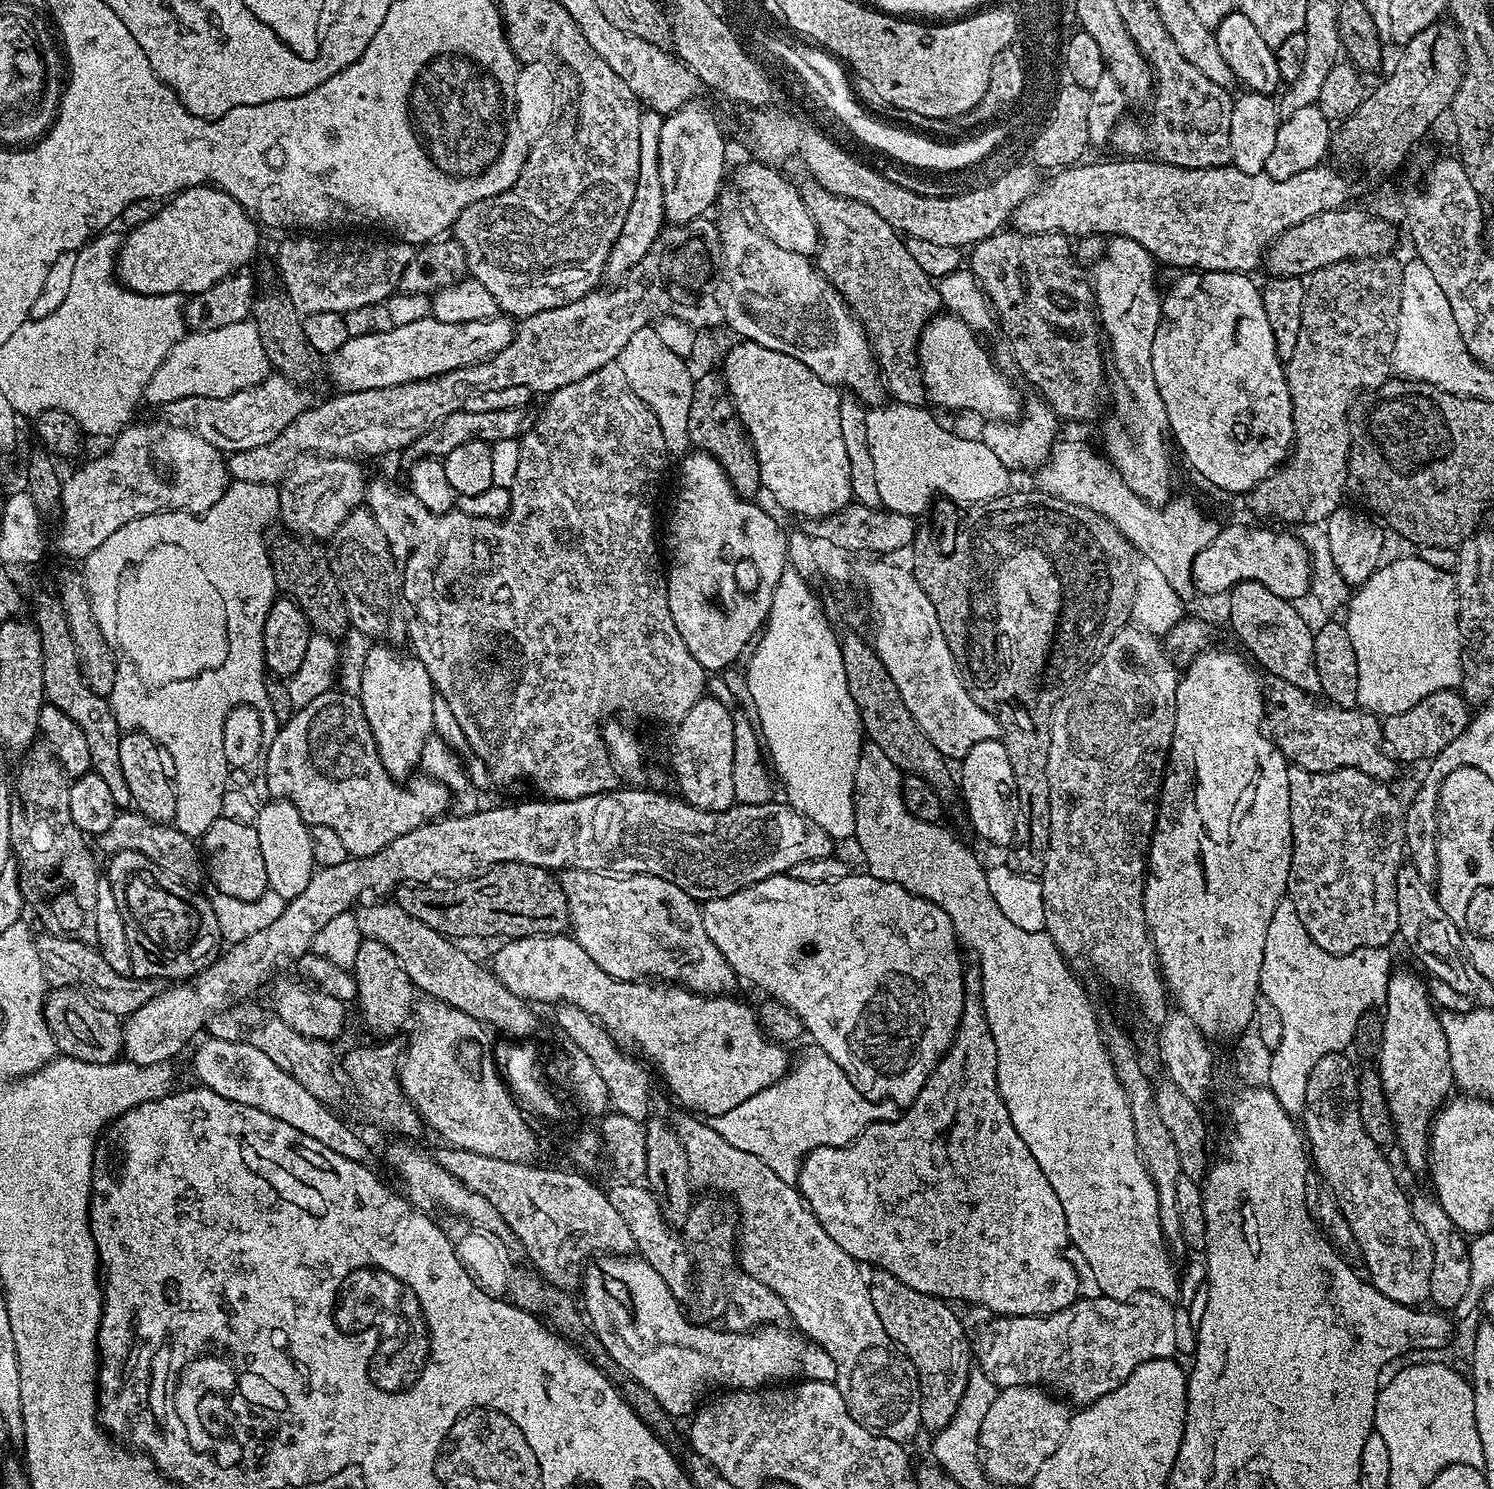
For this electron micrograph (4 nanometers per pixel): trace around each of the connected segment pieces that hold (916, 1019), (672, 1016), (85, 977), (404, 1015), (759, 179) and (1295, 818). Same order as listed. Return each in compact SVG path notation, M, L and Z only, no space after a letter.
M791 874L768 876L756 884L746 886L726 898L714 898L703 901L700 918L704 923L710 942L718 946L722 958L730 962L741 981L749 980L764 991L765 997L777 1000L794 1012L804 1023L804 1031L815 1047L826 1050L834 1062L854 1082L854 1086L867 1100L892 1100L901 1106L911 1105L922 1086L930 1078L930 1074L938 1066L938 1062L951 1046L954 1034L958 1030L958 1022L964 1005L964 970L965 961L960 961L961 945L956 938L956 931L946 914L934 902L921 896L915 896L910 890L898 886L889 880L879 880L867 874L850 874L846 878L838 878L838 882L815 884L814 882L798 882Z
M568 934L522 936L501 944L504 945L497 950L490 968L506 986L506 990L537 1005L573 1004L581 1008L604 1025L617 1047L637 1057L645 1056L656 1067L657 1074L668 1083L669 1090L688 1107L685 1109L693 1113L703 1114L708 1118L726 1114L726 1110L734 1110L734 1106L746 1102L746 1098L758 1094L758 1090L766 1090L766 1086L778 1082L789 1071L790 1056L784 1053L787 1051L781 1045L771 1043L765 1036L760 1023L756 1021L753 1005L732 1000L736 998L731 995L701 996L700 993L689 992L678 984L615 980Z
M40 934L35 937L36 949L43 962L47 975L60 979L61 985L77 989L88 999L94 1001L102 1010L110 1010L117 1018L127 1018L134 1014L152 996L157 995L153 981L148 978L137 978L135 975L123 976L118 970L110 967L110 962L92 944L84 944L72 936Z
M363 939L358 954L350 969L354 977L354 1000L360 1003L364 1024L372 1032L396 1032L404 1023L409 1023L414 1012L414 989L412 979L402 970L402 962L382 942Z
M755 158L749 160L749 164L742 165L736 172L736 188L748 199L748 204L756 215L755 223L759 231L783 248L805 254L815 253L820 244L820 234L813 209L808 209L799 190L782 173L776 172L780 170Z
M1295 766L1288 769L1288 785L1290 786L1290 830L1292 831L1292 861L1290 862L1290 874L1288 875L1288 891L1286 893L1287 899L1294 902L1294 910L1298 914L1298 918L1302 922L1302 926L1306 930L1306 934L1310 934L1313 942L1320 947L1324 952L1329 952L1334 956L1350 956L1353 952L1362 952L1374 948L1382 948L1391 945L1391 940L1397 939L1400 927L1398 926L1398 902L1396 901L1396 875L1402 866L1402 861L1406 856L1406 849L1404 847L1404 808L1402 804L1396 801L1394 793L1388 789L1387 783L1376 780L1372 776L1362 774L1356 768L1339 768L1333 772L1307 772L1305 768L1298 768Z

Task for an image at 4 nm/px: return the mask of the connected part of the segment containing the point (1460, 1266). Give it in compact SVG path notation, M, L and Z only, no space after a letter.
M1431 1195L1412 1196L1410 1200L1414 1222L1422 1226L1426 1238L1430 1238L1432 1243L1432 1253L1434 1262L1432 1263L1432 1273L1426 1285L1426 1293L1433 1300L1435 1307L1440 1310L1456 1308L1463 1300L1469 1299L1470 1290L1470 1258L1468 1257L1469 1241L1465 1239L1459 1228L1450 1222L1446 1210Z

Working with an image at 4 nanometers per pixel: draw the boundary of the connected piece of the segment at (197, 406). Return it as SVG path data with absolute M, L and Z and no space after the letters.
M269 374L263 382L256 384L253 388L243 388L226 398L202 398L201 396L178 398L174 402L163 405L162 416L170 424L181 424L184 428L191 428L211 444L216 444L218 440L216 436L221 436L224 441L219 441L220 451L231 454L242 450L254 450L254 446L266 446L274 442L274 438L278 438L278 434L286 430L286 426L290 426L290 422L294 422L298 414L305 412L309 406L310 400L301 385L279 374Z

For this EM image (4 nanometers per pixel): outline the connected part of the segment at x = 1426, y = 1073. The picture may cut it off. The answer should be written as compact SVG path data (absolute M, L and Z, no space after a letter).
M1393 971L1388 979L1388 996L1382 1005L1384 1029L1382 1030L1382 1046L1378 1057L1378 1071L1382 1078L1382 1090L1386 1094L1388 1112L1392 1116L1392 1124L1396 1127L1395 1143L1400 1144L1400 1152L1404 1160L1420 1172L1429 1167L1428 1141L1432 1131L1432 1122L1438 1109L1445 1103L1448 1091L1453 1091L1454 1081L1450 1066L1450 1046L1446 1042L1446 1034L1440 1025L1440 1017L1428 994L1428 985L1419 980L1412 972Z

